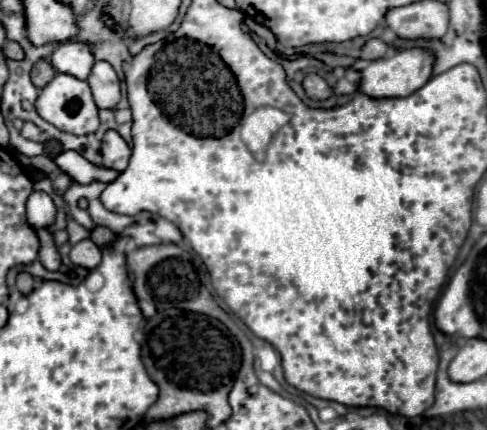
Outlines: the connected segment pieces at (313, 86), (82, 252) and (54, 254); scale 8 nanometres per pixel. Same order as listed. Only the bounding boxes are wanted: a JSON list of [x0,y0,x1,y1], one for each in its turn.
[[302,73,332,101],[70,239,102,271],[38,229,60,271]]

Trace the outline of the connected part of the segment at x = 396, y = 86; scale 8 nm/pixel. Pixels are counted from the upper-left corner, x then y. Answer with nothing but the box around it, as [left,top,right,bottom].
[358,49,432,99]

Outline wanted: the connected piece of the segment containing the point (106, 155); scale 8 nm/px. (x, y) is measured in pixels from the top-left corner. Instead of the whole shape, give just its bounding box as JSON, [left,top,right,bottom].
[102,131,130,173]

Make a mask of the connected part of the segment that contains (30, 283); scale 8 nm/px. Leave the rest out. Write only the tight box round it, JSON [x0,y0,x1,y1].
[16,271,34,293]

